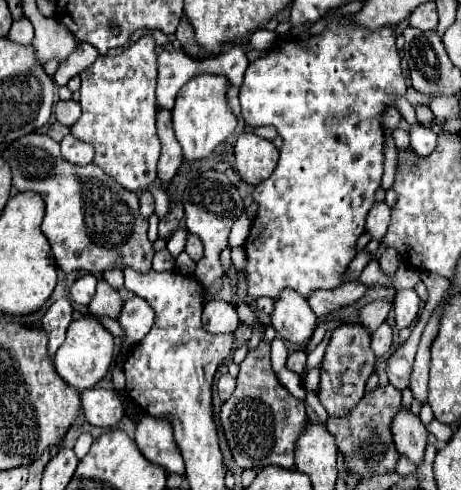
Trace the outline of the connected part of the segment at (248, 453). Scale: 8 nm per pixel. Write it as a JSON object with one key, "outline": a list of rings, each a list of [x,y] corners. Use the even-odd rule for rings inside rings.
{"outline":[[[259,329],[261,343],[255,351],[251,351],[245,361],[239,365],[237,387],[233,395],[223,403],[219,419],[223,435],[231,447],[233,461],[241,469],[259,469],[267,465],[279,465],[285,469],[293,467],[295,443],[301,431],[307,427],[307,409],[305,403],[295,399],[277,379],[271,369],[271,343],[265,339],[265,329]]]}

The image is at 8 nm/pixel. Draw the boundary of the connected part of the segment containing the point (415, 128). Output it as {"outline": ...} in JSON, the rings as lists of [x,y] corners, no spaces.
{"outline":[[[413,123],[409,127],[409,139],[411,139],[411,147],[415,149],[417,155],[427,155],[433,149],[431,141],[437,139],[437,135],[431,129],[423,127],[421,123]]]}

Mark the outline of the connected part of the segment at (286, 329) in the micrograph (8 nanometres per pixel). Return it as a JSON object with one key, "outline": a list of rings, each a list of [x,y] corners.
{"outline":[[[283,291],[279,299],[275,299],[273,313],[271,313],[271,325],[283,339],[305,343],[315,327],[315,313],[307,305],[307,299],[303,299],[297,291]]]}

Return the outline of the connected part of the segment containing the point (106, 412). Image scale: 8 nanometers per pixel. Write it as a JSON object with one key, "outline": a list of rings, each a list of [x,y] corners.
{"outline":[[[85,389],[81,393],[85,419],[91,425],[113,427],[123,417],[123,403],[115,389]]]}

